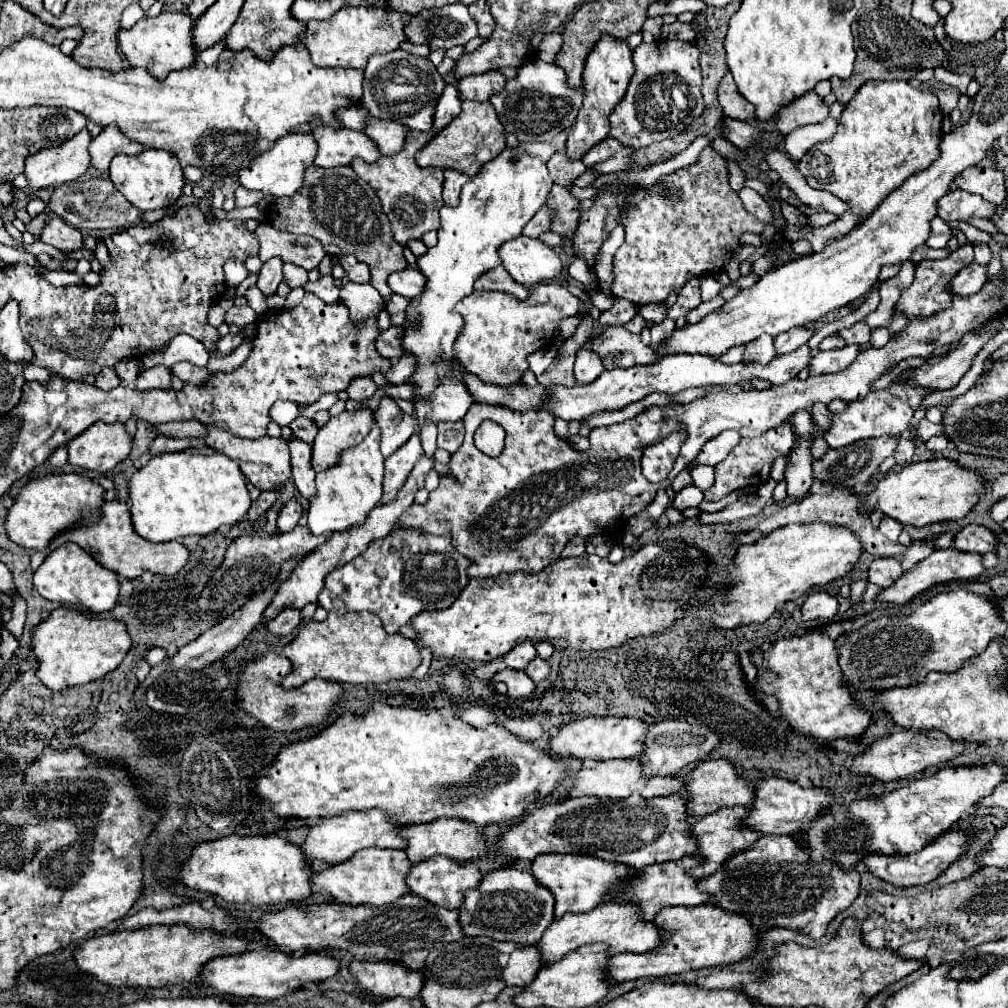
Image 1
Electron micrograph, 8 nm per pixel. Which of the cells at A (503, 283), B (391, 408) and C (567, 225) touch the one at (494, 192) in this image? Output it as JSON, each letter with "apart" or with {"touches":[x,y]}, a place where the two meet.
{"A":{"touches":[484,274]},"B":{"touches":[415,423]},"C":{"touches":[548,193]}}

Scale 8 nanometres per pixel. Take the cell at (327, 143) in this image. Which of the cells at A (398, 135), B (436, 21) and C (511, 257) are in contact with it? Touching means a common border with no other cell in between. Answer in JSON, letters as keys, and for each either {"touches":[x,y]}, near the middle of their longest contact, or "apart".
{"A":{"touches":[373,141]},"B":"apart","C":"apart"}

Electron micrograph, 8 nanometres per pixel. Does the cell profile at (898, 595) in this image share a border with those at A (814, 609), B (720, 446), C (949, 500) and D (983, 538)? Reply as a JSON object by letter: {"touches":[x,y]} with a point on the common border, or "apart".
{"A":"apart","B":"apart","C":"apart","D":{"touches":[966,552]}}

